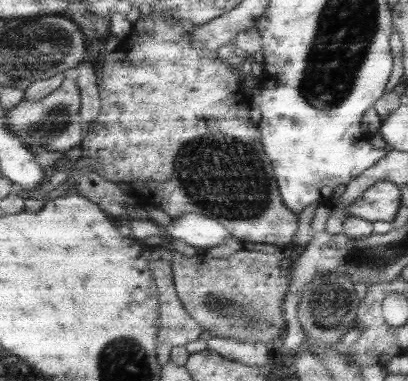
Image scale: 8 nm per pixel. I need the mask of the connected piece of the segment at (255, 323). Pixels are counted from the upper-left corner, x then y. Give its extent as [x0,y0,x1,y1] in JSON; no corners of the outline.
[171,249,289,351]

